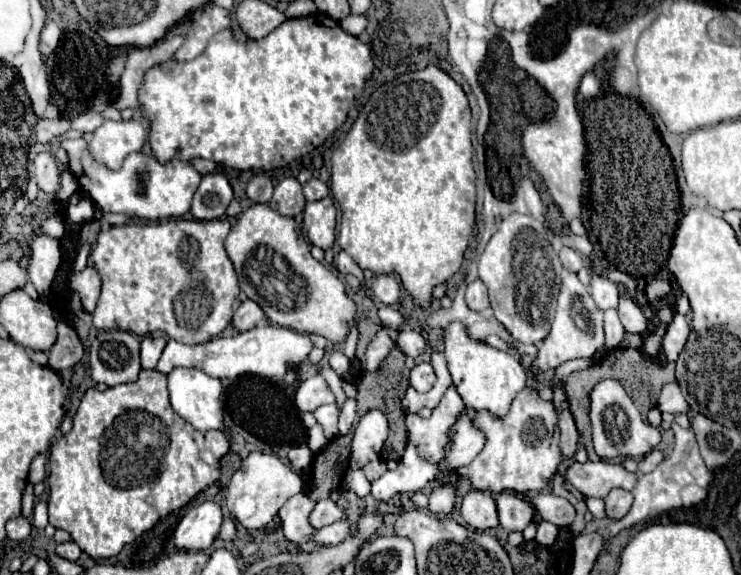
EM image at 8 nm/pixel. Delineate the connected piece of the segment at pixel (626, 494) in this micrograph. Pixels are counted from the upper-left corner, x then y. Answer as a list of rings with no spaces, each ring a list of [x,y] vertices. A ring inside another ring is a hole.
[[[614,489],[612,493],[608,493],[604,501],[606,501],[606,515],[610,519],[622,519],[632,505],[632,493],[624,489]]]

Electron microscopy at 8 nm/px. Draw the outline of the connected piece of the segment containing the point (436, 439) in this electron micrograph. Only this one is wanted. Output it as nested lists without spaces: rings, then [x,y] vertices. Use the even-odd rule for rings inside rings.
[[[448,387],[440,405],[432,411],[430,419],[422,419],[418,415],[406,417],[406,431],[410,443],[418,449],[420,457],[428,463],[442,463],[444,461],[444,449],[450,441],[452,427],[458,421],[458,417],[464,413],[466,405],[462,397],[458,395],[456,387]]]

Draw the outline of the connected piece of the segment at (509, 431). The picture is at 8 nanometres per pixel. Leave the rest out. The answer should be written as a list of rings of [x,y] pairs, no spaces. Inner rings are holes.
[[[524,387],[514,397],[512,407],[504,417],[494,417],[488,411],[478,411],[474,417],[474,427],[484,433],[486,443],[472,463],[454,471],[460,479],[470,481],[470,485],[478,491],[490,493],[528,493],[548,487],[562,461],[562,451],[558,445],[558,415],[552,401],[544,401],[534,387]]]

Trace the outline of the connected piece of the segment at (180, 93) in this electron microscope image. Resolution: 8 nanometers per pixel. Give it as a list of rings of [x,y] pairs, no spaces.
[[[322,13],[288,19],[274,35],[248,43],[238,43],[230,29],[224,29],[210,39],[200,57],[186,63],[172,59],[146,73],[140,87],[140,105],[150,121],[148,143],[158,161],[202,157],[240,171],[284,167],[314,151],[342,127],[356,91],[364,89],[372,71],[370,49]]]

